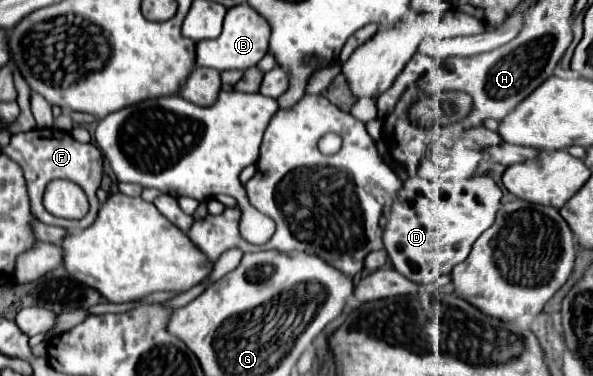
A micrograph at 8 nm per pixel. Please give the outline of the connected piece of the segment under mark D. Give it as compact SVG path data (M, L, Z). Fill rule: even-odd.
M410 176L398 190L384 228L384 248L394 270L418 286L434 284L438 276L450 274L456 264L468 258L478 236L494 224L500 198L502 190L488 176L444 182L442 188L434 188L430 180L420 176Z

